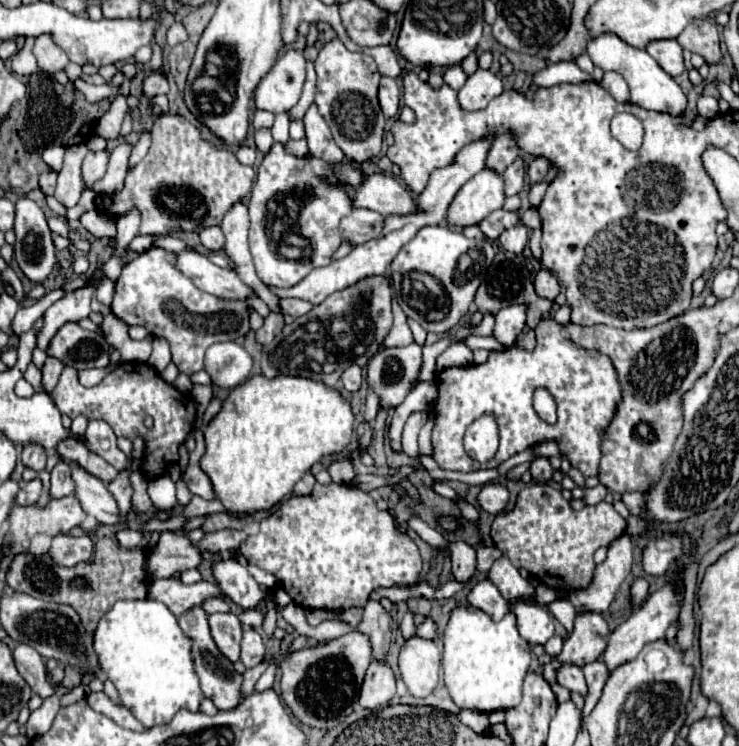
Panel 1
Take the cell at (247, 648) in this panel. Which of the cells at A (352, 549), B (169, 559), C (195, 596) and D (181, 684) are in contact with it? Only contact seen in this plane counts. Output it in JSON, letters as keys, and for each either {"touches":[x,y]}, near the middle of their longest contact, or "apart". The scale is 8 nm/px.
{"A":"apart","B":"apart","C":"apart","D":"apart"}

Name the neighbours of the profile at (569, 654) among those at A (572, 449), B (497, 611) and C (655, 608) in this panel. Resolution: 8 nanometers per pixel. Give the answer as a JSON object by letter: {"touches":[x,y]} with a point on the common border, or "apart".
{"A":"apart","B":"apart","C":{"touches":[604,645]}}

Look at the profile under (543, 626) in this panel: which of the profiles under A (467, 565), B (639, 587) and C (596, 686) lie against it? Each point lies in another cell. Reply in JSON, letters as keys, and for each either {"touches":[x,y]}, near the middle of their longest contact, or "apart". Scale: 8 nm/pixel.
{"A":"apart","B":"apart","C":"apart"}

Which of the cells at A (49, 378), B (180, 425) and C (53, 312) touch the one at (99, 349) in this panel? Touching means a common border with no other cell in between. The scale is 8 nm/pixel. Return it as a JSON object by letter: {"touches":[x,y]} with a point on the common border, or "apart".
{"A":{"touches":[57,359]},"B":{"touches":[72,367]},"C":{"touches":[57,331]}}

